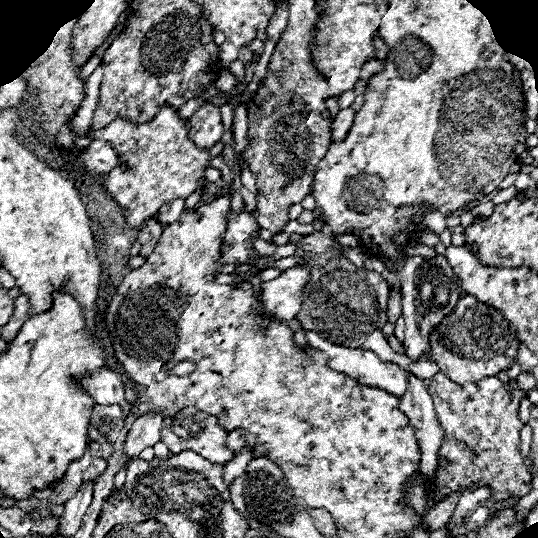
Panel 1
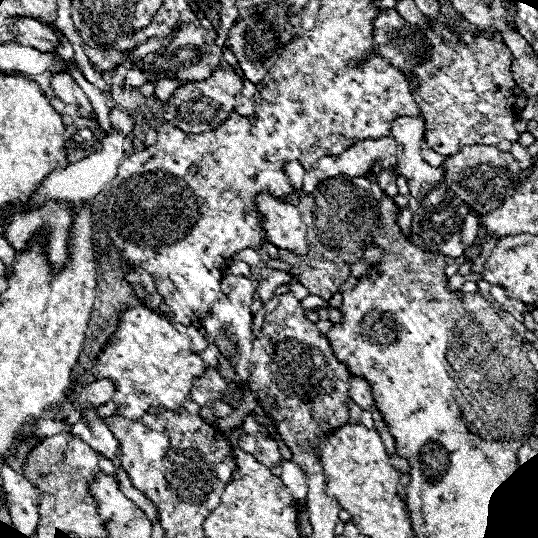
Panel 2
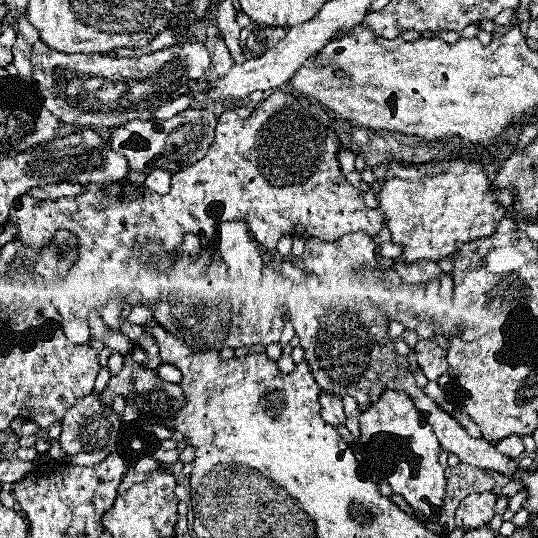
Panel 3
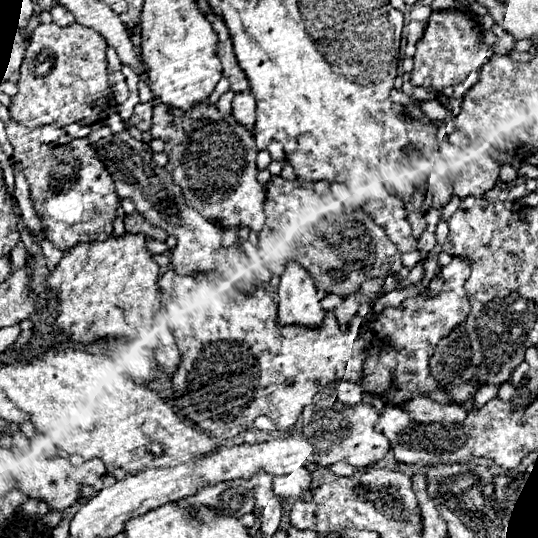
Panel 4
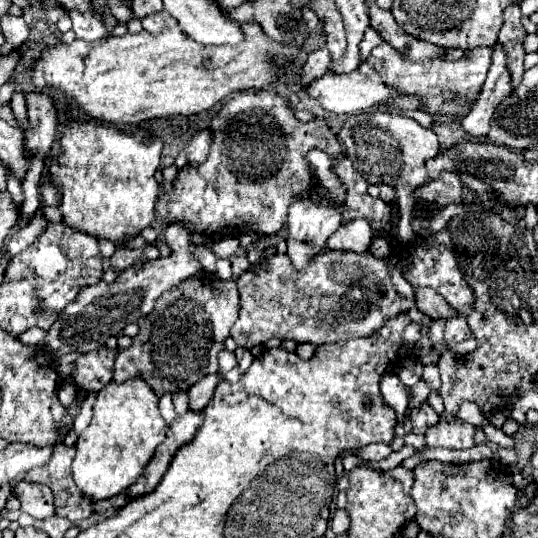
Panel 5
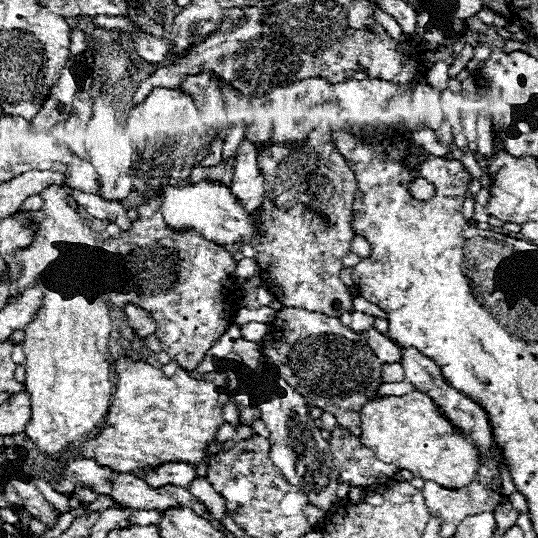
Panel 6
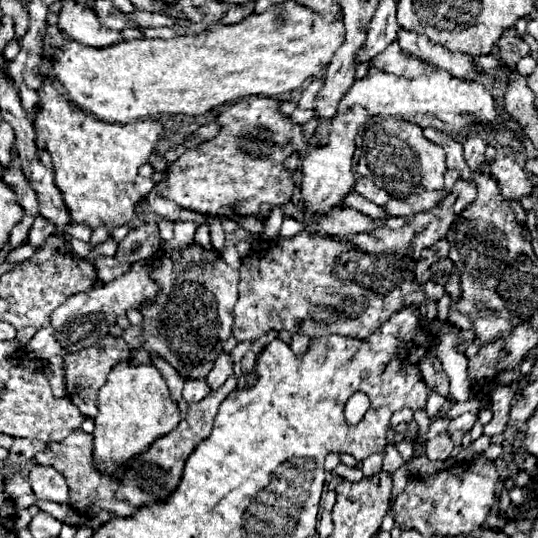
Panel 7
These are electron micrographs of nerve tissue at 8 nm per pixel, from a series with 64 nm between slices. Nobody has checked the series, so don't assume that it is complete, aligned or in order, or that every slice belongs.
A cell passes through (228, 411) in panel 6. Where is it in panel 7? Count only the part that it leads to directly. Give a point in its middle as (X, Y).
(108, 249)

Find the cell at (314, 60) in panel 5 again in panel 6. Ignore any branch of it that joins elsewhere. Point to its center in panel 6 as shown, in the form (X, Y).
(114, 211)

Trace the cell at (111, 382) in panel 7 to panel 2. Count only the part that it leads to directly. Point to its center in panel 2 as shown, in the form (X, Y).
(360, 476)

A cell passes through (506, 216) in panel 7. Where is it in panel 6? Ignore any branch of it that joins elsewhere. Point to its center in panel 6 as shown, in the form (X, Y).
(258, 48)

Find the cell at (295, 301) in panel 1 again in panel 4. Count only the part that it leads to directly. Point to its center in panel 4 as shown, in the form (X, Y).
(300, 302)

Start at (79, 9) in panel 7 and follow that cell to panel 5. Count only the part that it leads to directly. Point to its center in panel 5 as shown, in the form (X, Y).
(89, 26)

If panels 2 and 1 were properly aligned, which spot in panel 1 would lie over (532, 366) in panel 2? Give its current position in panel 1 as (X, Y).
(519, 135)

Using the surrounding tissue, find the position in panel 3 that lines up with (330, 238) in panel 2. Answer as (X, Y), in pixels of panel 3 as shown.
(225, 312)

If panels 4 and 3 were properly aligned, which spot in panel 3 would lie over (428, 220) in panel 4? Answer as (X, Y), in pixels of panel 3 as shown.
(119, 376)

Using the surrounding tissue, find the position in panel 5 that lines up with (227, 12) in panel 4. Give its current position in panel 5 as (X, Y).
(157, 490)

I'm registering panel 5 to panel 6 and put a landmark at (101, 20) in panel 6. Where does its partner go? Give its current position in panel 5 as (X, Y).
(497, 78)

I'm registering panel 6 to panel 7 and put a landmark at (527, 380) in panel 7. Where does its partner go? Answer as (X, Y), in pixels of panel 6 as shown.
(407, 20)

